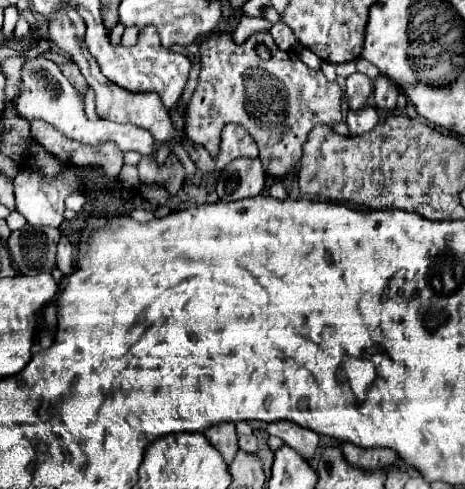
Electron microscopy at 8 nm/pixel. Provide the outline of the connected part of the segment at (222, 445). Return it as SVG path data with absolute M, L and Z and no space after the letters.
M232 422L212 426L204 432L204 436L222 454L226 464L230 464L234 460L234 456L238 452L238 436L236 436L236 428Z

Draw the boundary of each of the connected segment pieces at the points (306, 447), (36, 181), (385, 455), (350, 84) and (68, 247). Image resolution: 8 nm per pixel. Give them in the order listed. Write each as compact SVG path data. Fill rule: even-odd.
M288 420L270 422L268 434L278 436L286 446L294 448L306 460L310 460L318 448L318 434L316 432L312 432L308 428L300 428L298 424L288 422Z
M24 168L16 178L14 178L14 194L16 194L16 210L28 220L32 226L54 226L58 228L64 222L64 198L68 194L80 192L80 176L76 170L68 170L62 176L46 178L36 174L30 168Z
M340 444L346 460L358 468L386 468L396 464L398 454L390 448L356 448L354 444Z
M352 74L346 82L346 96L352 110L362 110L372 92L372 80L364 74Z
M60 238L58 242L58 254L56 254L56 266L62 270L64 276L68 276L72 268L72 244L66 238Z

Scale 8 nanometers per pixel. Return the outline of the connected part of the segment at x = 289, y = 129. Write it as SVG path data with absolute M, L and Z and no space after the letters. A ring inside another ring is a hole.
M270 32L254 34L242 46L230 34L212 34L202 42L200 58L202 76L186 108L186 136L208 148L212 156L218 152L222 128L230 122L242 124L258 144L264 170L274 178L284 178L300 162L302 144L314 126L342 122L340 86L328 82L320 70L310 70L294 52L282 52ZM258 44L270 50L268 60L258 56Z

